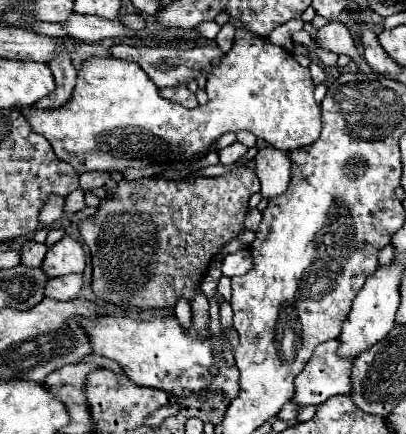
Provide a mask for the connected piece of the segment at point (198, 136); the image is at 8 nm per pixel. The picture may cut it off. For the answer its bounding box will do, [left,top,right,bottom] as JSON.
[19,29,321,173]

